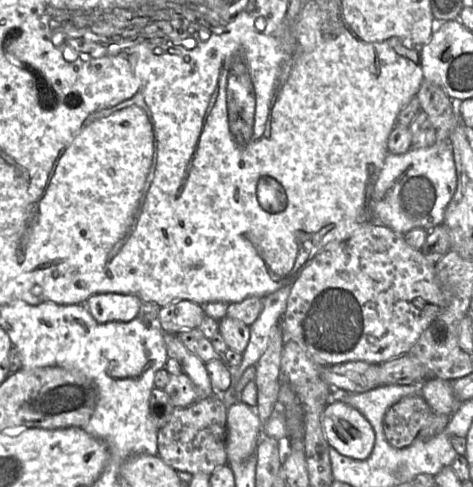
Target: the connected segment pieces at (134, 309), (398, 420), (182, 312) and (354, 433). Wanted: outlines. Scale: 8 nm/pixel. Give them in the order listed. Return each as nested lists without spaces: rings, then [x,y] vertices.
[[[107,292],[91,295],[85,307],[98,323],[129,322],[137,318],[141,303],[134,294]]]
[[[407,396],[393,404],[385,413],[383,430],[389,444],[395,448],[408,447],[419,432],[434,419],[434,411],[422,396]]]
[[[175,301],[160,307],[157,325],[166,334],[198,328],[205,316],[202,305],[190,301]]]
[[[342,401],[329,402],[322,414],[322,426],[329,446],[339,454],[355,460],[370,456],[375,432],[357,409]]]

